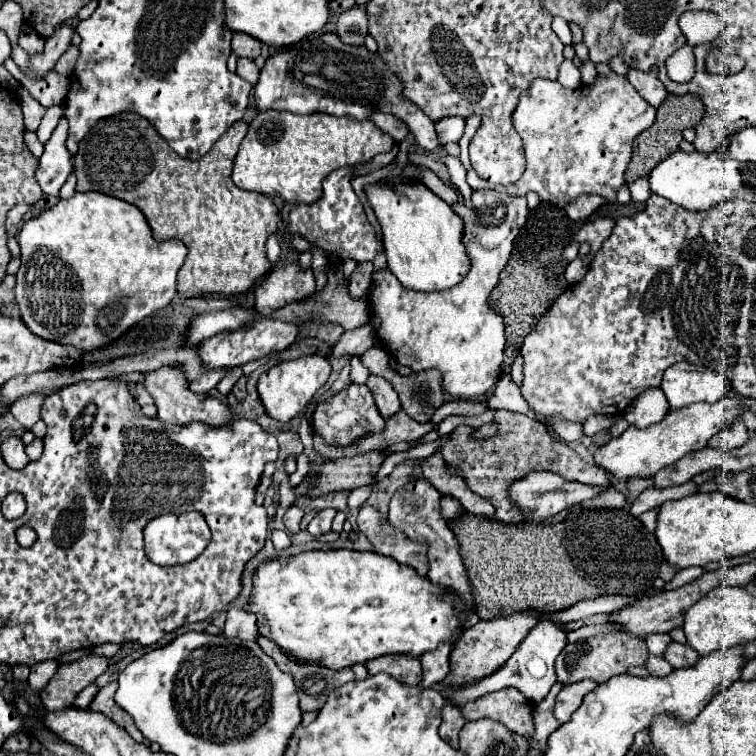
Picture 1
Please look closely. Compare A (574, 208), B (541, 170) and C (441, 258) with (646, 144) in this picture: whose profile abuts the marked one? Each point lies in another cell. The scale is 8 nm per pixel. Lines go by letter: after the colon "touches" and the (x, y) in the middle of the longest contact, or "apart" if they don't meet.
A: apart
B: touches (632, 145)
C: apart

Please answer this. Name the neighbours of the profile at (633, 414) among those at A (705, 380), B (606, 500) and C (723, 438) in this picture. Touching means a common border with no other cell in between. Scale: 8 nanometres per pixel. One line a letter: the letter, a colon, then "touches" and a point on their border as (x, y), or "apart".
A: touches (665, 397)
B: apart
C: apart

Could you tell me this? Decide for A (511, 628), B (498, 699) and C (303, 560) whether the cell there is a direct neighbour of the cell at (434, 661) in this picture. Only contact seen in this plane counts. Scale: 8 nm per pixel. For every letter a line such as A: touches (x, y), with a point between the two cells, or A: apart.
A: touches (449, 665)
B: apart
C: touches (436, 648)

